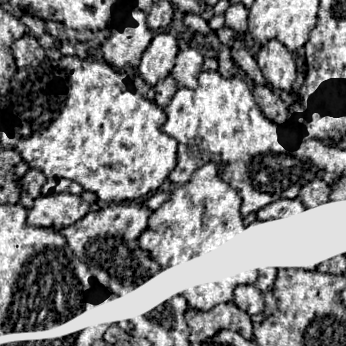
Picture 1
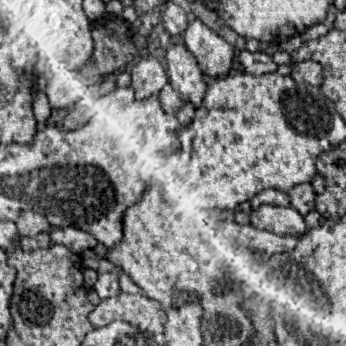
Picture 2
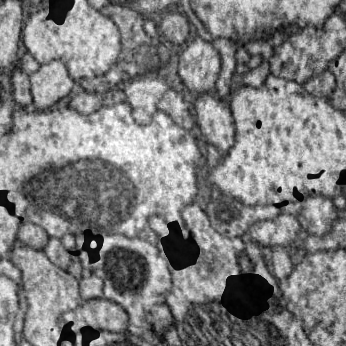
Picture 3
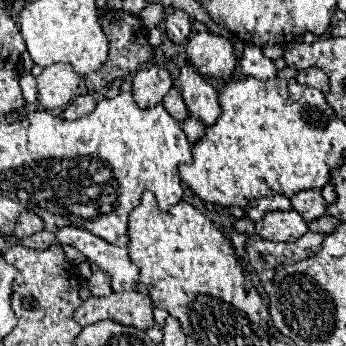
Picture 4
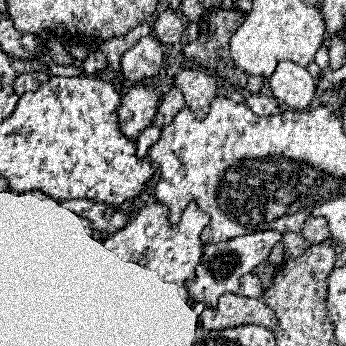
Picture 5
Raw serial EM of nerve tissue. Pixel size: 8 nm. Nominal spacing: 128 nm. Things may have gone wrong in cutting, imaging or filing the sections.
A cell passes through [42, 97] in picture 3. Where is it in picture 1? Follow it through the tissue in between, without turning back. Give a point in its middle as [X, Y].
[277, 66]

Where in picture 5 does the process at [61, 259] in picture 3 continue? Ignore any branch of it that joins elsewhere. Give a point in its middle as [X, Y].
[294, 244]

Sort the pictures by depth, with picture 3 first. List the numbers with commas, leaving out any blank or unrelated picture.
3, 5, 4, 2, 1

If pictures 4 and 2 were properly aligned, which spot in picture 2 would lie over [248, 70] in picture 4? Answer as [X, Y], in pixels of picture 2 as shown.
[243, 66]

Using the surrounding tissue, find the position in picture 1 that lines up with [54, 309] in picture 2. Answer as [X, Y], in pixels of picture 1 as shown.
[305, 336]

